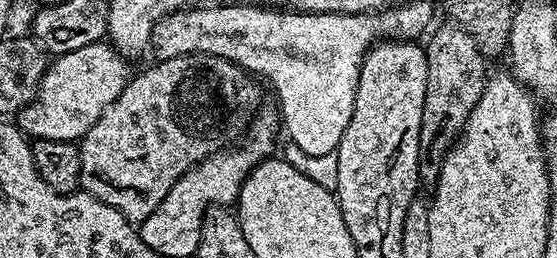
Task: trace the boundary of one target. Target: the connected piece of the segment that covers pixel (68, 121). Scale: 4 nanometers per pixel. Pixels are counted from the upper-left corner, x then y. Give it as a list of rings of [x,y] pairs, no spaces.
[[[105,41],[56,56],[45,69],[37,100],[27,104],[16,116],[17,126],[33,139],[80,141],[129,84],[129,63],[126,56]]]

